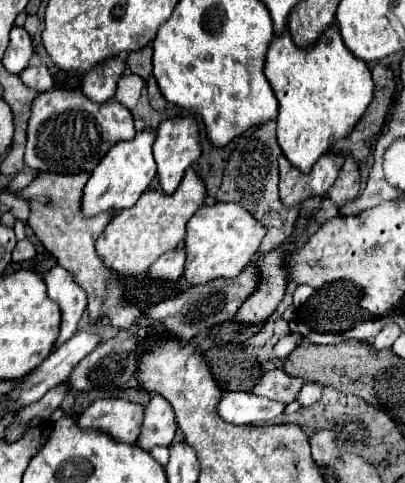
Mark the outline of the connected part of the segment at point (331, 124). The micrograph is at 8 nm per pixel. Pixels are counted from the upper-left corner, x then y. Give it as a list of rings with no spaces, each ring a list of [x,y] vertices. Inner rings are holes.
[[[336,26],[328,28],[308,50],[296,48],[286,30],[284,36],[272,40],[264,70],[280,104],[276,118],[278,144],[288,162],[302,174],[308,174],[318,158],[326,154],[332,144],[348,138],[366,114],[374,94],[372,74],[364,62],[348,54]]]

